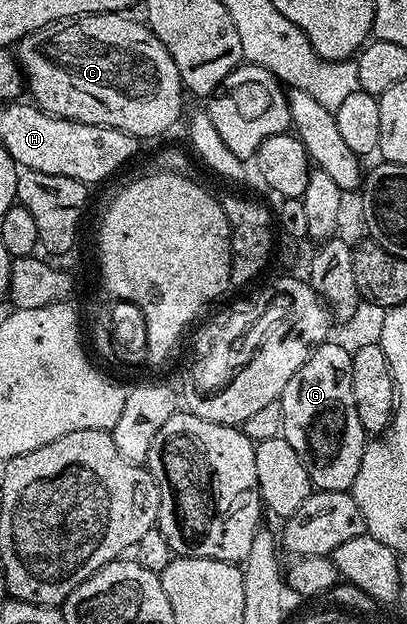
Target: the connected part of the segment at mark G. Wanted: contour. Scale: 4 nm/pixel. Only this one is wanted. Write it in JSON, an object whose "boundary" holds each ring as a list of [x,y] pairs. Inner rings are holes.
{"boundary":[[[328,340],[315,347],[315,351],[297,368],[297,376],[289,380],[279,399],[282,414],[281,437],[301,456],[301,464],[305,464],[305,472],[309,472],[309,480],[315,490],[350,491],[353,480],[357,476],[357,468],[361,468],[361,456],[365,445],[365,431],[357,416],[357,404],[353,404],[353,380],[351,379],[352,351],[346,350],[339,342]]]}

